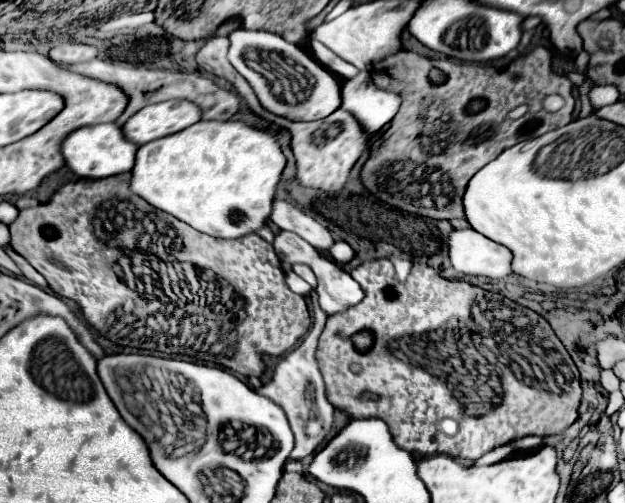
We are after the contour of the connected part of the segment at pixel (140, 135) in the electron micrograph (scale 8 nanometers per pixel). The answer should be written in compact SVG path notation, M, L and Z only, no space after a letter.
M162 101L152 107L144 107L138 115L130 117L122 127L126 139L136 145L150 143L154 139L174 135L202 119L202 109L190 101Z

